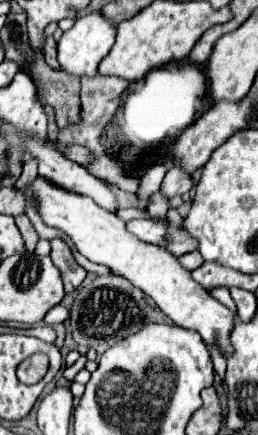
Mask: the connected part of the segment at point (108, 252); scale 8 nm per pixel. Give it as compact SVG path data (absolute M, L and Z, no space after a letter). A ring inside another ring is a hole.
M41 176L25 184L25 188L19 188L19 192L23 196L31 196L37 204L41 220L51 228L63 230L85 258L109 266L117 276L123 276L133 286L141 288L173 320L173 324L187 330L197 330L205 344L219 344L223 354L231 352L229 334L235 324L233 312L219 304L207 290L203 290L201 284L191 278L191 272L185 270L171 252L161 246L141 242L125 230L125 222L119 220L117 214L105 212L87 196L77 196L77 192L65 192L63 188L49 184L49 180Z

